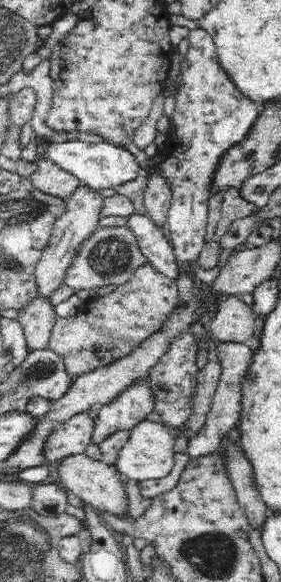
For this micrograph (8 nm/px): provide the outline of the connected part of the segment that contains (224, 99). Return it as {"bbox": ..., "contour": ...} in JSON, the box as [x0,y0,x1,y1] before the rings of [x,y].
{"bbox":[158,27,258,271],"contour":[[[202,27],[188,29],[188,51],[181,64],[181,88],[176,97],[174,109],[170,113],[171,125],[174,125],[172,134],[172,143],[182,145],[174,147],[166,161],[161,161],[158,170],[161,181],[168,187],[170,198],[169,211],[167,212],[166,237],[172,242],[173,250],[180,266],[187,265],[185,271],[190,271],[191,265],[195,262],[196,255],[202,249],[206,237],[207,217],[208,217],[208,198],[211,196],[211,190],[214,187],[216,171],[222,165],[224,155],[247,138],[247,133],[251,130],[256,119],[258,119],[258,110],[256,104],[252,103],[234,86],[222,66],[218,63],[216,52],[214,51],[213,37]]]}

